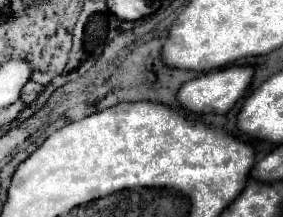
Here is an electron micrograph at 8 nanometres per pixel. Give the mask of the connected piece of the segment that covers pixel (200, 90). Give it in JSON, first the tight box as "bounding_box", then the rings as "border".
{"bounding_box":[178,66,252,114],"border":[[[228,66],[212,70],[194,80],[188,80],[180,88],[178,100],[184,108],[196,114],[226,114],[246,94],[252,78],[252,66]]]}

